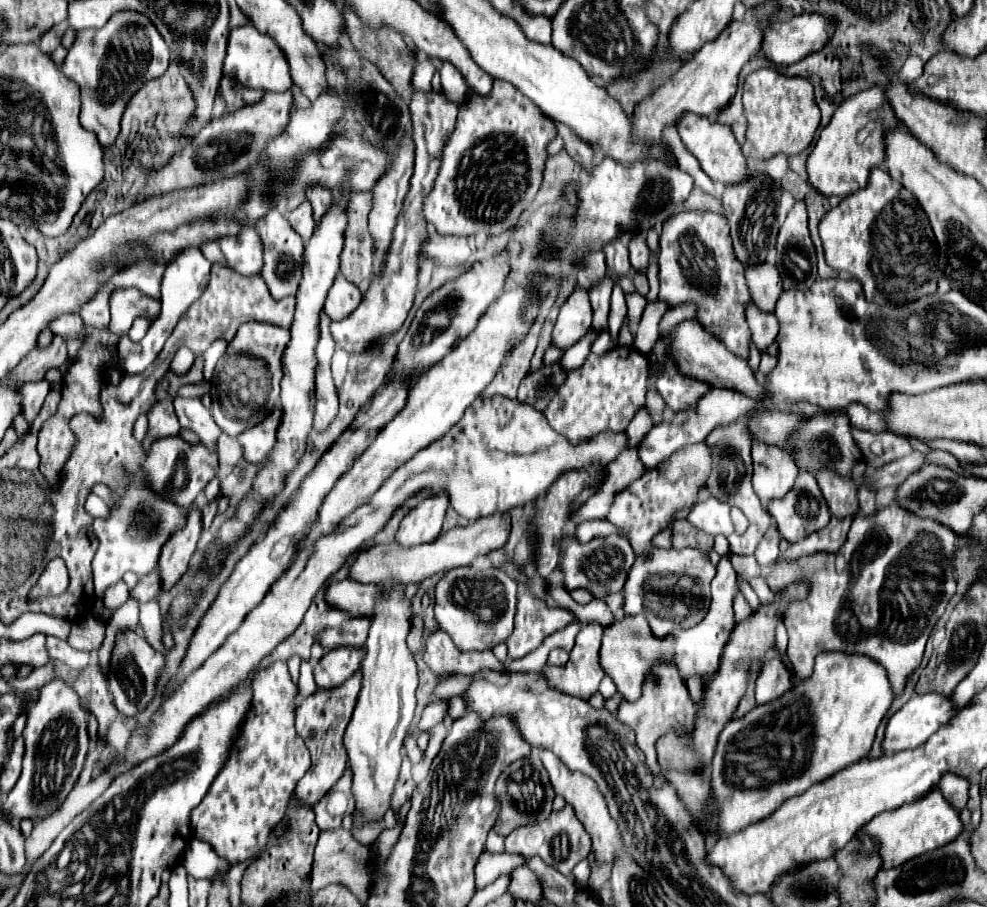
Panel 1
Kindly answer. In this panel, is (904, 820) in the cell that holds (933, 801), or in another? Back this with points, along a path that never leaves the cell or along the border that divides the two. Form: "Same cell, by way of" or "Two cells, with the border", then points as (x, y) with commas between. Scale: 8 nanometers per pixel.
Same cell, by way of (918, 807)

